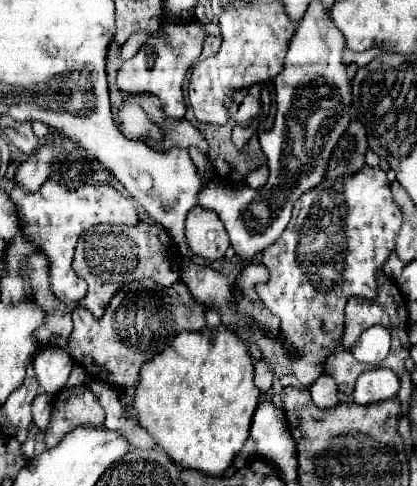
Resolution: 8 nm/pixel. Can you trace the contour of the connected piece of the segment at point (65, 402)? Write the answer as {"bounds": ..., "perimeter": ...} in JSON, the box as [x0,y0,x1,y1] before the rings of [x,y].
{"bounds":[46,385,104,445],"perimeter":[[[84,385],[60,391],[52,403],[52,421],[46,429],[46,445],[56,445],[68,431],[84,423],[104,423],[104,409],[98,403],[98,397]]]}

